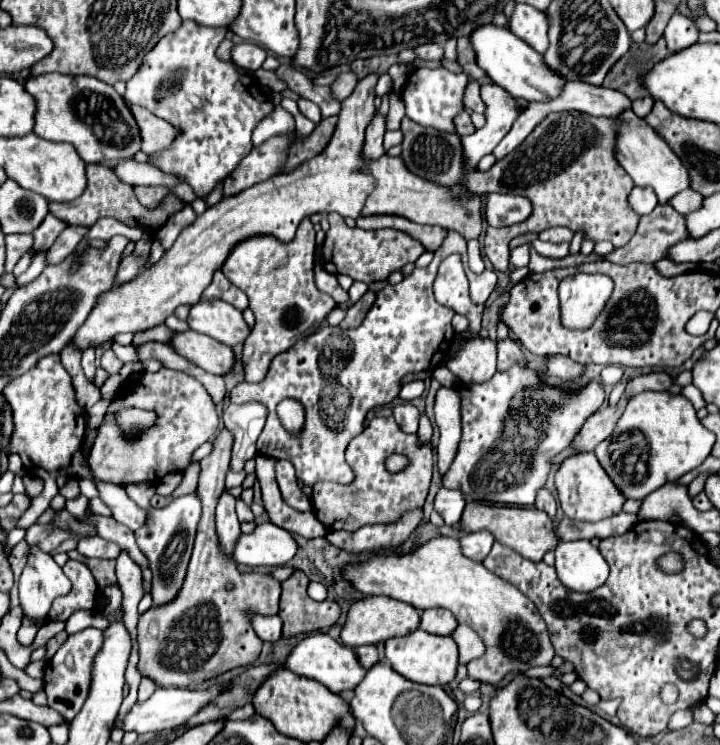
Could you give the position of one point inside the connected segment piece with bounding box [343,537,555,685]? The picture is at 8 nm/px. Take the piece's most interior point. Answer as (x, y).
(438, 574)

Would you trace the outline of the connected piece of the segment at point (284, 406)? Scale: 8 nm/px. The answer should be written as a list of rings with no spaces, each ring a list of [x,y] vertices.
[[[294,399],[282,400],[277,408],[277,417],[281,419],[283,427],[291,433],[291,435],[299,435],[305,423],[305,411],[302,404]]]

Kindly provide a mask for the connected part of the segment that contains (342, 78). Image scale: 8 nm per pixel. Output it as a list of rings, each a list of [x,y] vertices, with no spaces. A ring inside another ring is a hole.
[[[341,73],[341,75],[337,75],[337,79],[331,85],[331,93],[333,93],[333,97],[337,101],[343,101],[343,99],[347,99],[351,95],[355,85],[357,85],[355,73]]]

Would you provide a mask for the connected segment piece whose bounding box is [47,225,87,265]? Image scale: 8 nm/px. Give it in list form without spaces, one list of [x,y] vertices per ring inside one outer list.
[[[69,225],[53,243],[53,247],[47,251],[47,265],[59,265],[67,255],[73,253],[77,247],[77,241],[83,237],[87,229],[85,227],[73,227]]]

